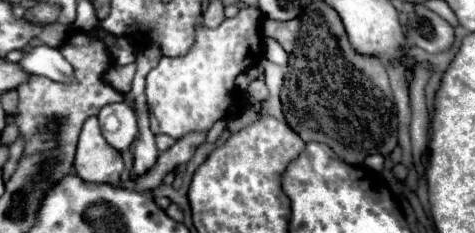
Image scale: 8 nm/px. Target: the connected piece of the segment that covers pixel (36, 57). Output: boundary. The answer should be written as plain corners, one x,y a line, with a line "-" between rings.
35,46
25,50
25,56
17,62
23,72
45,76
57,82
69,82
73,78
71,64
51,46

